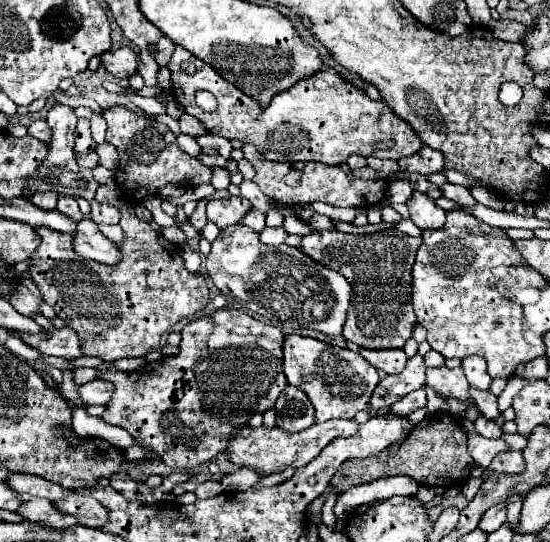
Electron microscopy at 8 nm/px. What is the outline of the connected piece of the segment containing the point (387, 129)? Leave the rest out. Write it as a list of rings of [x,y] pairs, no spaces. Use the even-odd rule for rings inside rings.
[[[181,45],[175,47],[167,69],[171,71],[173,95],[185,113],[199,119],[213,135],[255,145],[257,151],[269,161],[319,161],[325,165],[341,165],[349,155],[399,161],[399,157],[409,157],[423,145],[409,123],[399,119],[387,103],[371,101],[349,81],[343,81],[331,67],[319,69],[313,73],[313,77],[305,77],[305,81],[297,81],[297,85],[285,89],[285,93],[277,93],[267,107],[257,105],[253,97],[241,93],[241,89],[225,81],[211,65],[197,59]],[[183,61],[195,63],[195,75],[187,75],[179,69]],[[199,89],[207,89],[217,97],[219,105],[215,111],[203,113],[197,107],[195,91]],[[385,139],[395,139],[395,145],[391,149],[377,149],[375,143]]]

